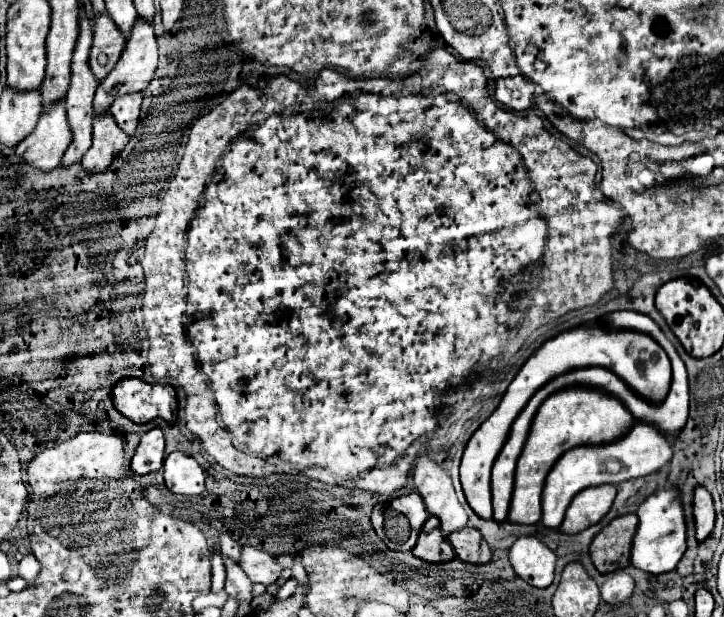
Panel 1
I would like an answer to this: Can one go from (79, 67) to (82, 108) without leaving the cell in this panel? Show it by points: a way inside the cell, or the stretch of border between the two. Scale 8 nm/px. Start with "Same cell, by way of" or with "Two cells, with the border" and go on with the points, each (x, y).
Same cell, by way of (85, 87)

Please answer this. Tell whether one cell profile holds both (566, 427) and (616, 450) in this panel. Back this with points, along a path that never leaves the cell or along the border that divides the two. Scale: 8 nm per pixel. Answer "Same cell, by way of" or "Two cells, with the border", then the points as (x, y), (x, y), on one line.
Two cells, with the border (541, 503), (547, 475), (564, 452), (576, 446), (599, 444), (615, 440), (615, 437), (622, 436), (635, 420)

